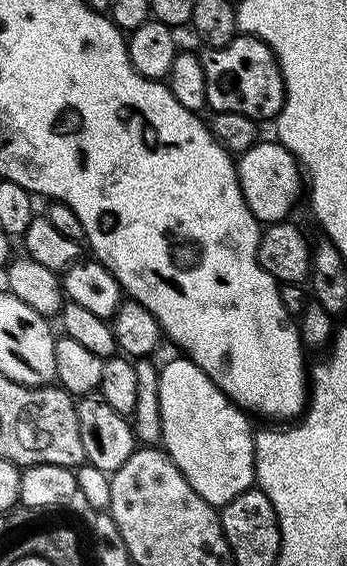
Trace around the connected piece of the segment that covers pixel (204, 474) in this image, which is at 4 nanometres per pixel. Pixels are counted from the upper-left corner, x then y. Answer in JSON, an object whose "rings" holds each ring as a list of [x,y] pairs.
{"rings":[[[177,356],[177,361],[168,361],[160,369],[160,402],[162,403],[163,448],[172,457],[173,463],[182,471],[182,475],[206,499],[206,503],[223,507],[230,503],[242,491],[253,488],[256,479],[256,442],[254,428],[249,414],[239,409],[220,388],[187,357]]]}

